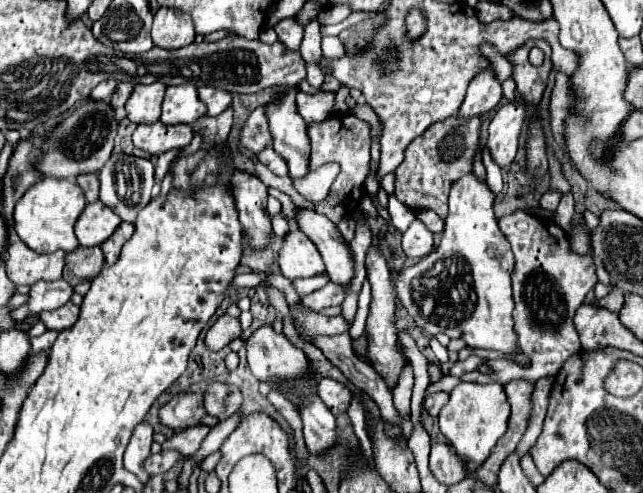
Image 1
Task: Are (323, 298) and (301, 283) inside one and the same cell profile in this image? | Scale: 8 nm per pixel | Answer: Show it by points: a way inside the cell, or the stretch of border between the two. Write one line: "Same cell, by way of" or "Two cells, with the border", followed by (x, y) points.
Two cells, with the border (299, 298), (306, 297), (308, 294), (314, 293), (314, 290), (322, 289), (329, 281)

